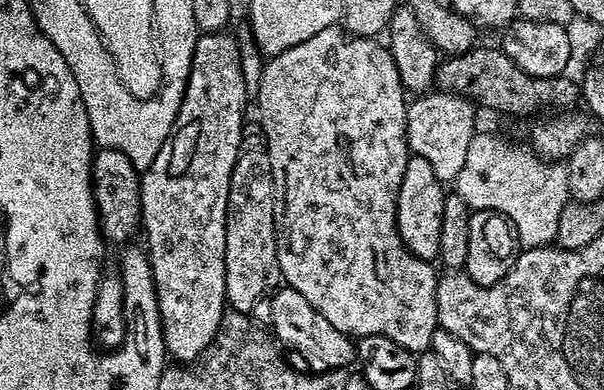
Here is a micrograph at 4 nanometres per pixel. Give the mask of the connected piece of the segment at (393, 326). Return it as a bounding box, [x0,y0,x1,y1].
[257,25,440,353]

